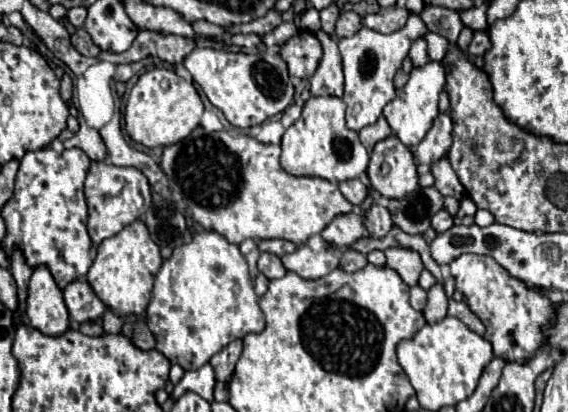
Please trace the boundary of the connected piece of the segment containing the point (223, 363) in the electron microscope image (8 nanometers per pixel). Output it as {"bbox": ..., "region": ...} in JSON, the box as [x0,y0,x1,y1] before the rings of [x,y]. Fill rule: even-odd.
{"bbox":[211,340,241,382],"region":[[[233,340],[227,348],[223,348],[221,352],[217,352],[213,358],[211,358],[211,366],[215,370],[215,378],[221,380],[221,382],[229,382],[231,376],[233,376],[233,370],[235,370],[235,364],[241,356],[241,340]]]}

